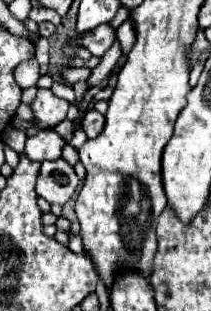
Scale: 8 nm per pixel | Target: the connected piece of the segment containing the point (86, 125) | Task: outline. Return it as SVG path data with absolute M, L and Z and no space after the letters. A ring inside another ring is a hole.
M90 109L90 111L86 113L84 121L82 121L82 129L86 131L88 137L96 137L96 135L102 133L102 129L104 129L104 121L106 121L106 119L104 119L102 113L98 113L96 109Z

